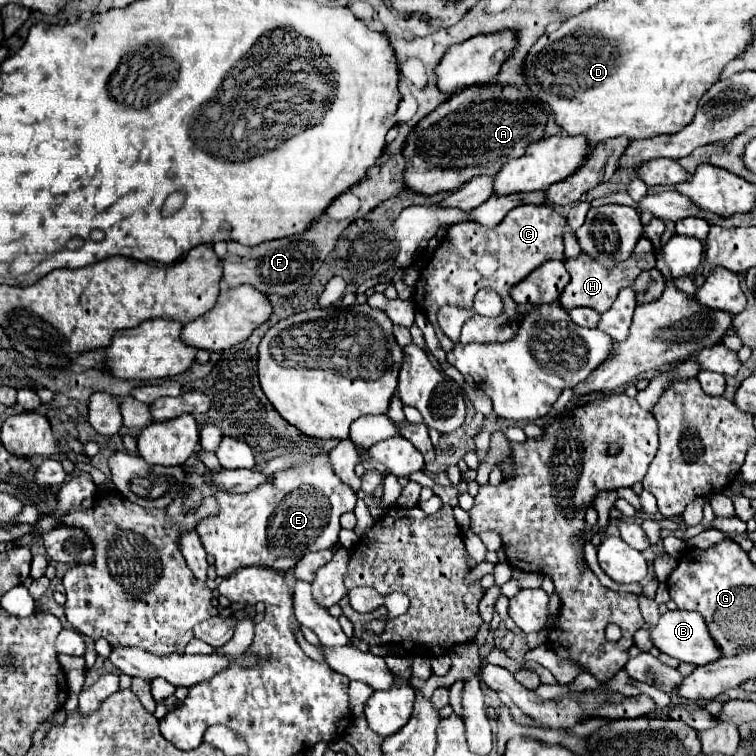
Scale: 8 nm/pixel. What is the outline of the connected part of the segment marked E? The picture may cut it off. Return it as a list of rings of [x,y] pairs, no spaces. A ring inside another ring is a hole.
[[[327,453],[313,457],[307,465],[277,471],[273,481],[243,495],[217,489],[207,475],[205,481],[219,501],[219,513],[199,523],[197,535],[205,551],[215,557],[219,577],[251,565],[289,571],[307,551],[317,551],[309,547],[311,543],[321,543],[321,549],[335,547],[341,531],[339,517],[351,513],[357,503],[355,491],[335,475]]]

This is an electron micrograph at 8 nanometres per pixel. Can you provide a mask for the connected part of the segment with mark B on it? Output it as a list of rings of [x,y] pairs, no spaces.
[[[667,611],[665,615],[661,615],[661,619],[655,627],[649,627],[649,631],[651,631],[655,647],[661,653],[677,657],[679,661],[693,663],[693,665],[705,665],[705,663],[717,661],[721,657],[721,651],[717,649],[717,643],[713,641],[709,629],[707,629],[707,623],[695,611]]]

